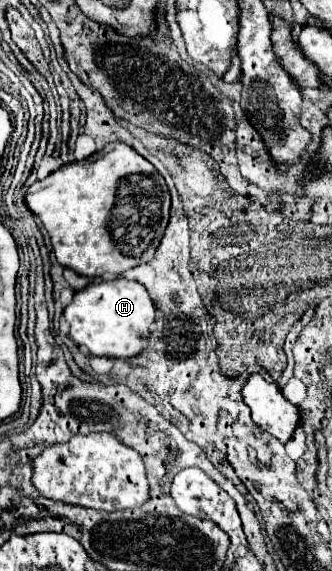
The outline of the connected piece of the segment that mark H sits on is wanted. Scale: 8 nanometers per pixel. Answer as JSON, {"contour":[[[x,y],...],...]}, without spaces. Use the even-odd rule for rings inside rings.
{"contour":[[[116,278],[92,282],[84,290],[74,294],[74,300],[64,310],[64,318],[70,324],[70,338],[92,356],[132,358],[148,346],[148,326],[154,322],[154,302],[148,290],[134,280]],[[98,326],[104,326],[104,334]]]}

